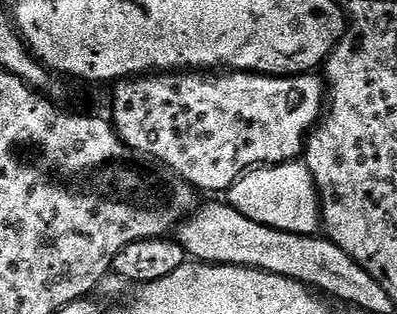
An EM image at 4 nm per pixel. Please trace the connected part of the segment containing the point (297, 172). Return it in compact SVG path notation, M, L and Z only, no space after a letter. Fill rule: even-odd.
M300 160L283 165L266 165L249 170L227 190L228 200L247 219L288 233L318 232L321 225L321 202L311 171Z

